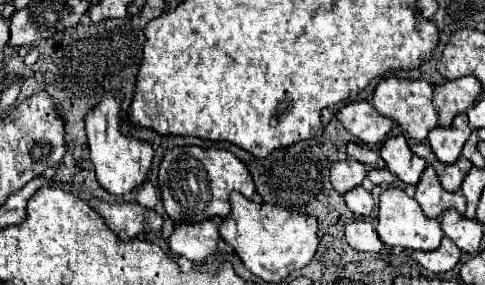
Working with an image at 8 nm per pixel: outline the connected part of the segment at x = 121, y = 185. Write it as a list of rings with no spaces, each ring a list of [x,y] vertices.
[[[106,93],[102,101],[86,115],[86,135],[90,145],[90,159],[96,171],[96,179],[102,189],[110,195],[124,195],[136,187],[140,187],[152,165],[152,147],[150,143],[136,141],[120,133],[120,105],[122,101],[114,93]]]

